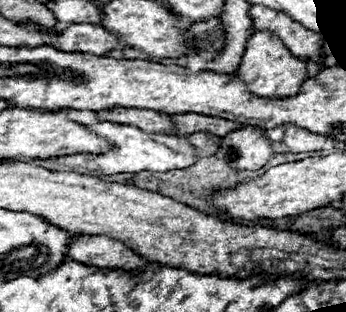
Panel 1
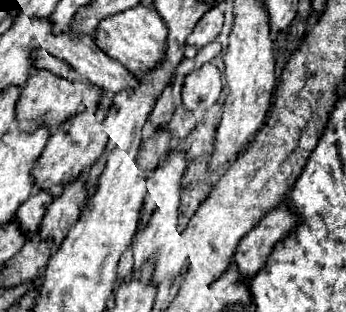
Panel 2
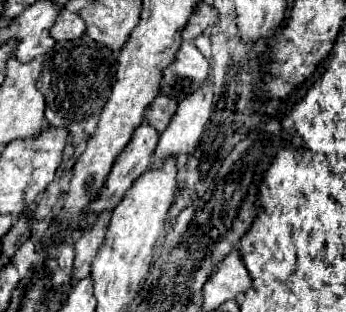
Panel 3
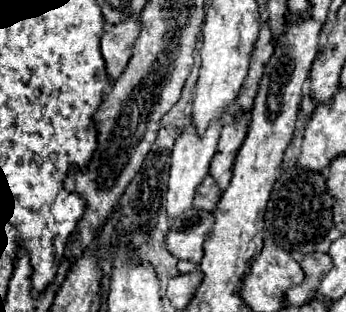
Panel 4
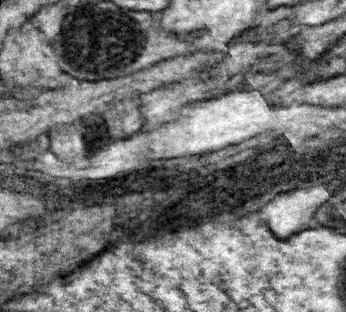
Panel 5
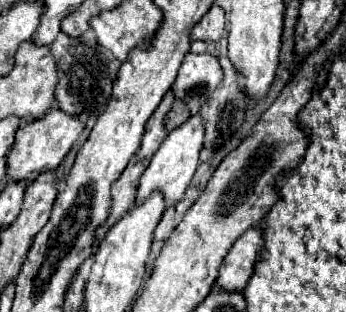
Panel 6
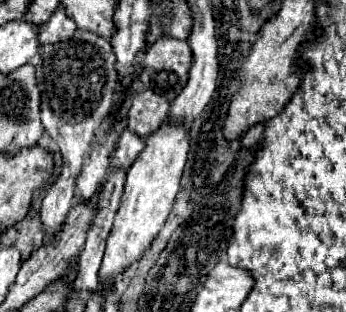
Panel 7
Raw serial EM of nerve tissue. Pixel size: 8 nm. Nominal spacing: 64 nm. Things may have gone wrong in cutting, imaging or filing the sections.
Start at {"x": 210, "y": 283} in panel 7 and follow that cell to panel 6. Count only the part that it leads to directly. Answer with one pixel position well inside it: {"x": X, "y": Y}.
{"x": 239, "y": 264}

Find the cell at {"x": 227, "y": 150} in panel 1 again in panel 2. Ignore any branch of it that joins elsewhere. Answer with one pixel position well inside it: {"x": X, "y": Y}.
{"x": 201, "y": 90}

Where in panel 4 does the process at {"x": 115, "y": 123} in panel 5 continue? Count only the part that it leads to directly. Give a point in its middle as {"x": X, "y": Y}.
{"x": 207, "y": 195}

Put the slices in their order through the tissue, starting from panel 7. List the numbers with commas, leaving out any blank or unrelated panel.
7, 5, 3, 4, 6, 1, 2

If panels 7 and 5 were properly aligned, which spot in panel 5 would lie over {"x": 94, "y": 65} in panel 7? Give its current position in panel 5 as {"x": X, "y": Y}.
{"x": 84, "y": 57}

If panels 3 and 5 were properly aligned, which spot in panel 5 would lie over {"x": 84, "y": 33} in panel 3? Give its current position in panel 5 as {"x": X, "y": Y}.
{"x": 53, "y": 43}

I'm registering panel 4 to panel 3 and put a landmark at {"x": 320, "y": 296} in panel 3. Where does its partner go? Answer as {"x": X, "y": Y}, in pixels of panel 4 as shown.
{"x": 27, "y": 38}

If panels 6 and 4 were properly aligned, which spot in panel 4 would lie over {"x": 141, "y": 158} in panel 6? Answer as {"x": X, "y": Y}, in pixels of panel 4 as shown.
{"x": 226, "y": 145}

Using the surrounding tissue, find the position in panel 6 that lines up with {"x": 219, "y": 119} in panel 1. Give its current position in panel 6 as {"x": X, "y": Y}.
{"x": 164, "y": 95}

